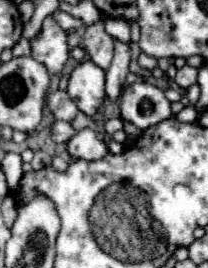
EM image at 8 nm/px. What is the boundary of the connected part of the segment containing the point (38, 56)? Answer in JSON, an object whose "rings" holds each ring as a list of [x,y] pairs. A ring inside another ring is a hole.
{"rings":[[[52,17],[44,19],[40,37],[32,39],[32,57],[36,61],[42,61],[50,73],[62,71],[68,59],[68,43],[66,43],[66,33]]]}

